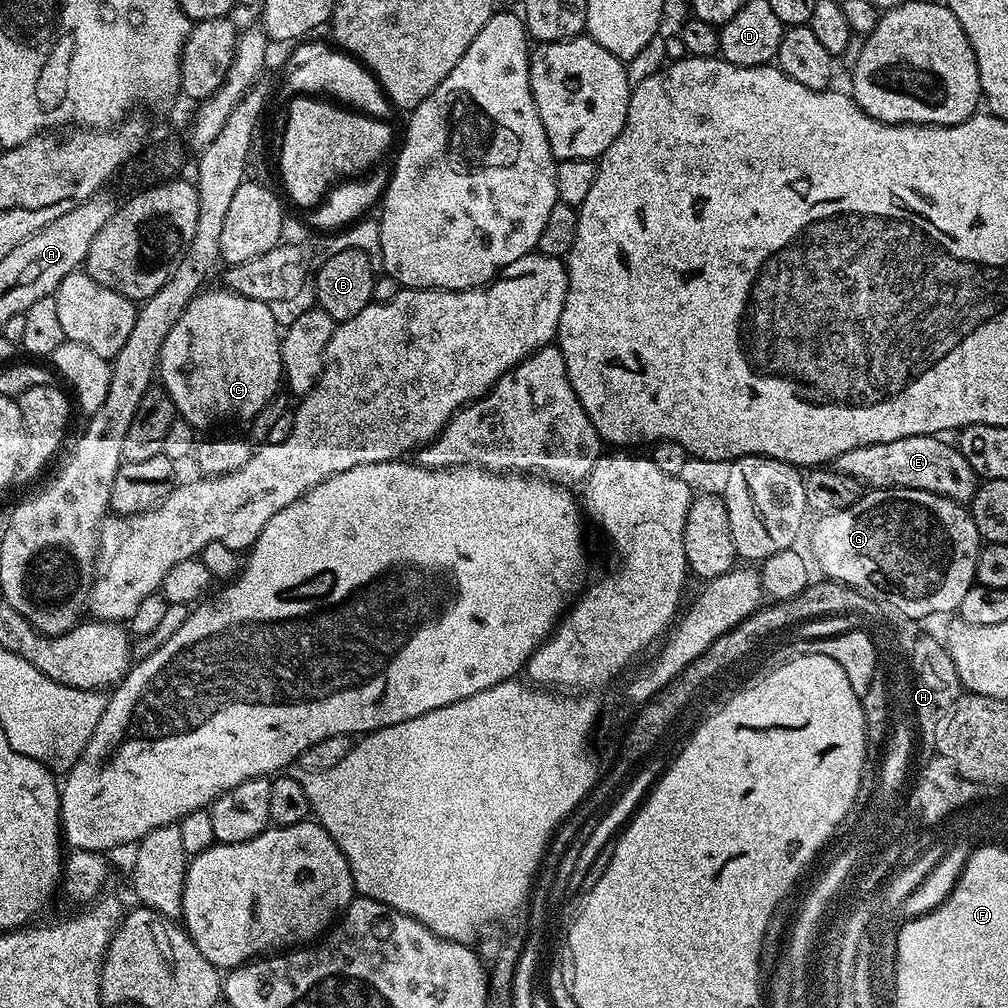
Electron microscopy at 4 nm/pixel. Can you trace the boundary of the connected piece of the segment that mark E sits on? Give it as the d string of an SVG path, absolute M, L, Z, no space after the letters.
M939 435L898 438L885 444L858 446L842 454L834 462L836 471L851 474L861 485L874 488L917 488L930 494L950 498L965 506L971 505L978 487L976 471L966 462L955 443L947 444Z

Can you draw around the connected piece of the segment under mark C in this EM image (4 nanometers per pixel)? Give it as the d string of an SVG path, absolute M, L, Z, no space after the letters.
M201 291L186 306L186 310L174 322L166 342L162 342L158 380L163 391L172 399L179 419L186 421L197 430L216 424L220 416L228 420L251 421L271 400L277 399L279 388L282 388L284 363L280 357L281 329L274 320L269 305L254 298L238 296L234 292Z

